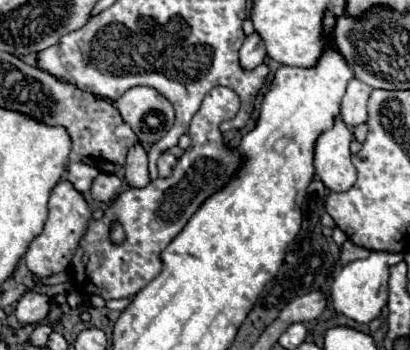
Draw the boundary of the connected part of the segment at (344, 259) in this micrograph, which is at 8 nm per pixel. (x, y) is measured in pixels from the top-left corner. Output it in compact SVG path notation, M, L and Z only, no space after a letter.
M346 241L346 243L342 245L342 251L340 251L340 263L346 265L346 263L356 261L356 259L366 259L368 255L370 255L368 249L362 249L362 247L358 247L358 245Z

